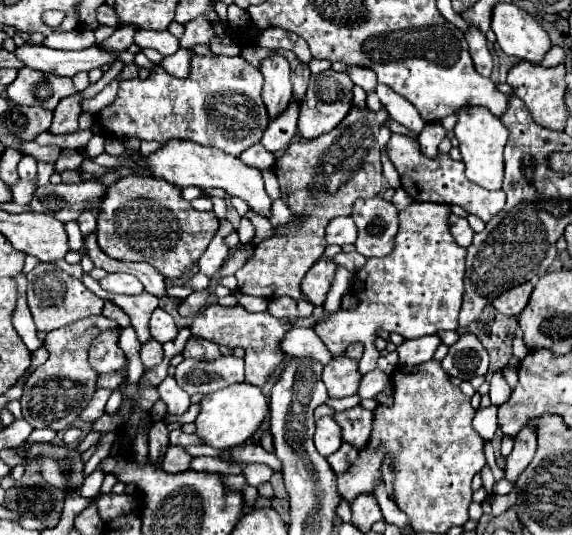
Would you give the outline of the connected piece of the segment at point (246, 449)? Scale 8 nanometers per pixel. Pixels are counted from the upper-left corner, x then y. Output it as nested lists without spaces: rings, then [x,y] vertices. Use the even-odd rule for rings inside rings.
[[[242,443],[242,445],[238,445],[238,447],[228,449],[226,455],[232,457],[234,461],[242,461],[242,463],[266,463],[266,465],[272,467],[274,471],[280,471],[280,461],[278,461],[278,457],[274,457],[274,453],[266,453],[260,445]]]

